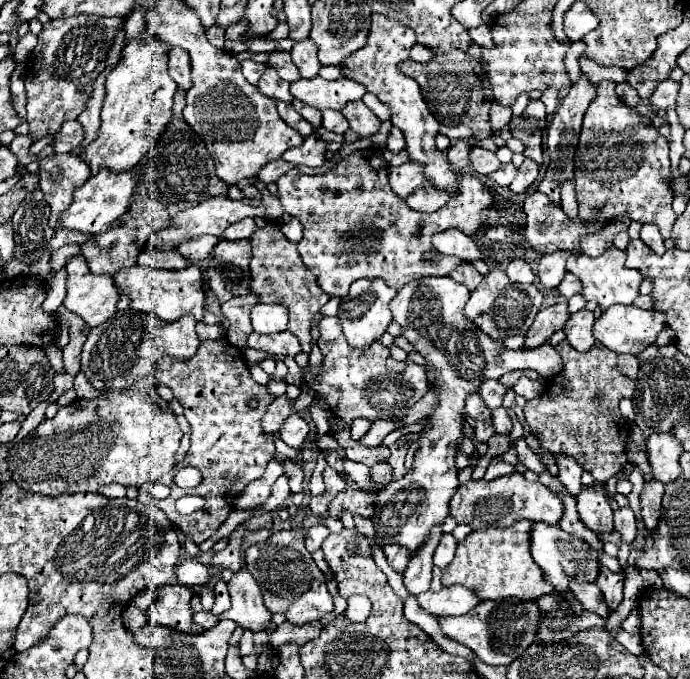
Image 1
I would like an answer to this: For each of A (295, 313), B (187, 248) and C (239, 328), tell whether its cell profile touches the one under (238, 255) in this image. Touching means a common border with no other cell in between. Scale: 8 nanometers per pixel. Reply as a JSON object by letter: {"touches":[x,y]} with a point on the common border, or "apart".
{"A":{"touches":[248,266]},"B":{"touches":[214,246]},"C":{"touches":[234,296]}}

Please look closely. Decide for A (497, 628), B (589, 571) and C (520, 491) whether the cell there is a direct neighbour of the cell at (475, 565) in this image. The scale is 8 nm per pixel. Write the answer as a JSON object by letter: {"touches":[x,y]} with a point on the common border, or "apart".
{"A":{"touches":[508,597]},"B":{"touches":[536,562]},"C":{"touches":[503,526]}}

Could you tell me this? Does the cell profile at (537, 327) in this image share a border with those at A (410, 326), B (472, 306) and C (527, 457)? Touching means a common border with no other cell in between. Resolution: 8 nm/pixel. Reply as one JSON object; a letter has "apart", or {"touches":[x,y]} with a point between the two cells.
{"A":{"touches":[535,347]},"B":{"touches":[532,322]},"C":"apart"}

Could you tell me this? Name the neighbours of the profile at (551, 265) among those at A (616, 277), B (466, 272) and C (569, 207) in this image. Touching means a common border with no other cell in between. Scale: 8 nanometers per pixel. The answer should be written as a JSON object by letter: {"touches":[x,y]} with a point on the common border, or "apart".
{"A":{"touches":[568,260]},"B":"apart","C":"apart"}

